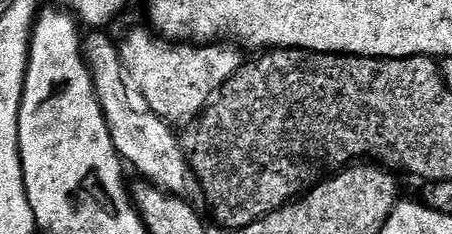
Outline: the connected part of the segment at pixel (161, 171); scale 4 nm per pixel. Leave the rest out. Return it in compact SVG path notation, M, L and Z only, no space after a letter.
M90 33L82 40L82 54L90 66L90 76L94 78L94 92L106 118L108 133L112 133L112 145L116 145L118 156L129 166L131 163L143 180L153 183L170 195L197 196L200 191L198 178L182 151L175 128L158 116L138 90L132 89L128 82L126 66L122 64L119 44L113 43L106 33Z

